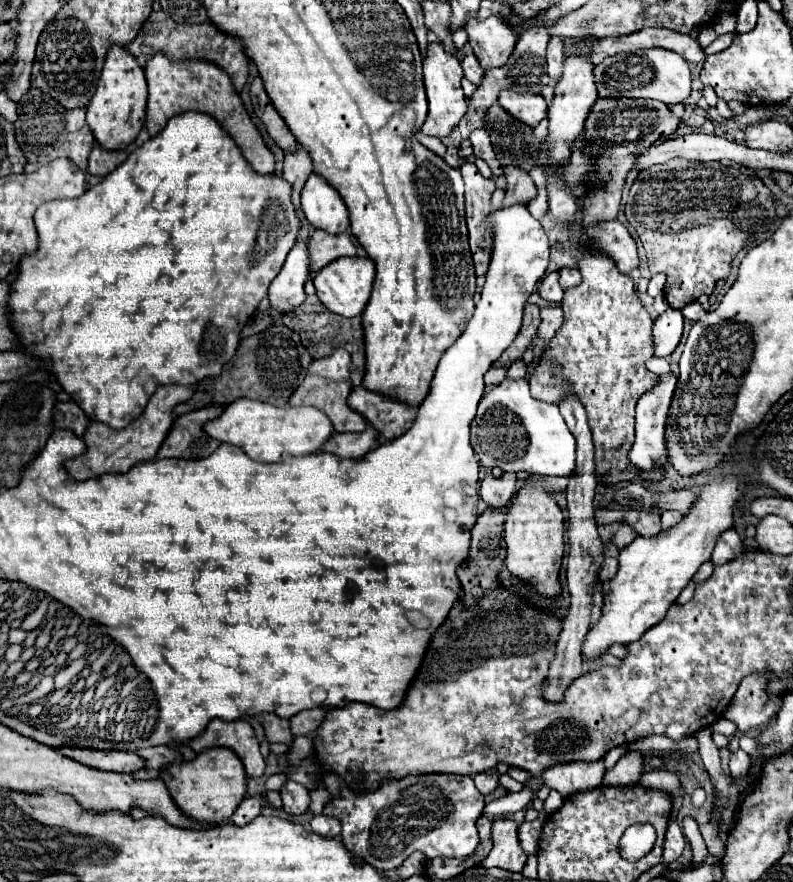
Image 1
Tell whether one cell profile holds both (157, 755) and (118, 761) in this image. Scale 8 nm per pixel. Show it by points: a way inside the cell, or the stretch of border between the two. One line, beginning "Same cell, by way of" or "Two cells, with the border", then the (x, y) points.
Two cells, with the border (132, 775), (136, 772), (139, 772), (142, 768), (145, 768), (147, 766), (147, 760), (144, 760), (144, 758), (142, 758), (137, 753)

